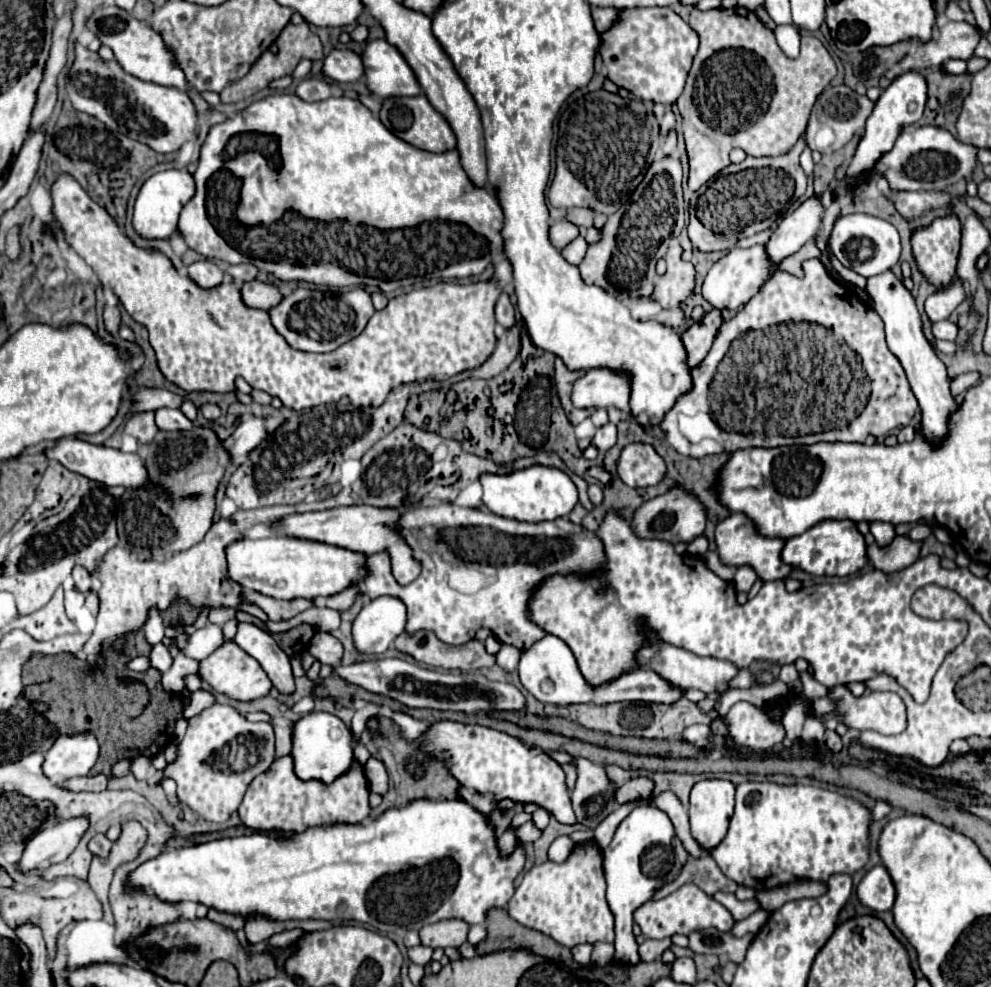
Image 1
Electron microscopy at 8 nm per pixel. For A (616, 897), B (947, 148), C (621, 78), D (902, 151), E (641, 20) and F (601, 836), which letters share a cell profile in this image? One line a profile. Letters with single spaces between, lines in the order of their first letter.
A
B D
C E
F

